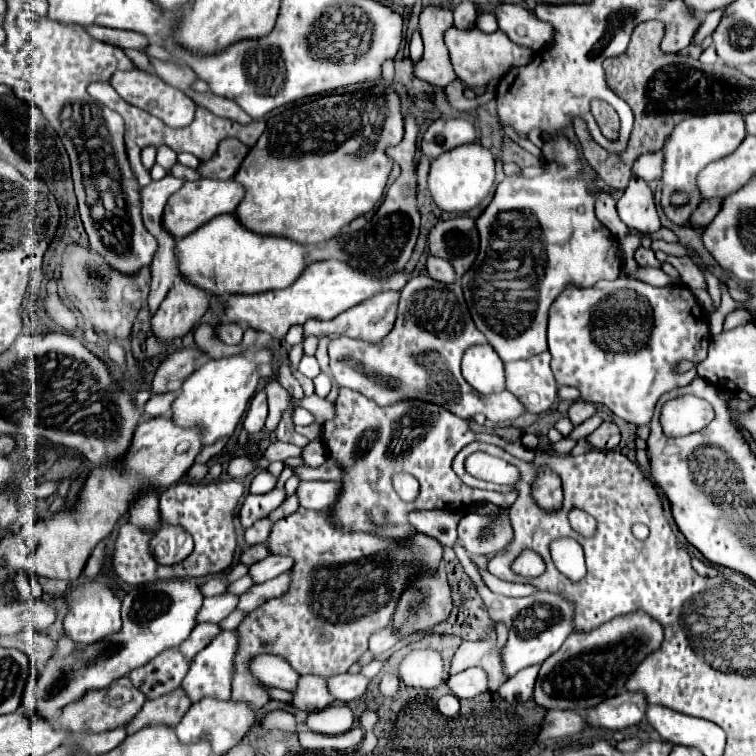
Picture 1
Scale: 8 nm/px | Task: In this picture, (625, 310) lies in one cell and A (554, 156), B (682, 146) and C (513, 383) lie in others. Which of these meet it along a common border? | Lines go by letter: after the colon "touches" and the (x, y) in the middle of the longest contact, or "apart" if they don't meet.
A: touches (562, 291)
B: apart
C: touches (551, 369)

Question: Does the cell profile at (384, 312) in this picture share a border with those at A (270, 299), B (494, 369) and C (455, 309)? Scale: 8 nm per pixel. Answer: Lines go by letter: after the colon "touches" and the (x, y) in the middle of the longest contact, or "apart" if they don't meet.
A: touches (349, 307)
B: apart
C: touches (383, 337)

